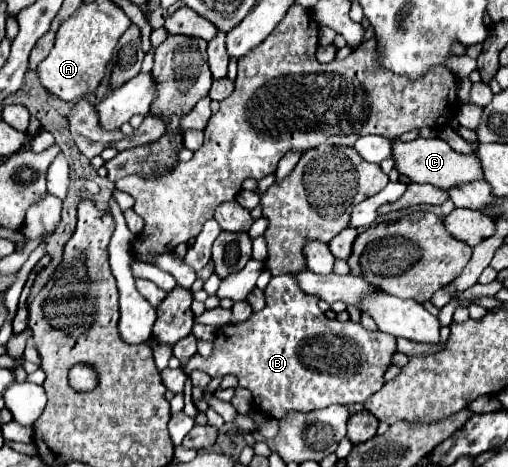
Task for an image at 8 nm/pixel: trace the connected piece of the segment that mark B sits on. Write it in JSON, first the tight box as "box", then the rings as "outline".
{"box":[185,275,397,419],"outline":[[[293,275],[273,277],[265,299],[265,309],[253,313],[247,323],[219,329],[209,359],[195,355],[185,369],[189,373],[201,369],[211,377],[237,375],[239,387],[249,389],[257,399],[257,409],[273,419],[289,411],[309,413],[335,403],[365,403],[383,387],[383,375],[397,353],[395,337],[367,331],[361,323],[327,319],[317,305],[319,299],[307,295]]]}

